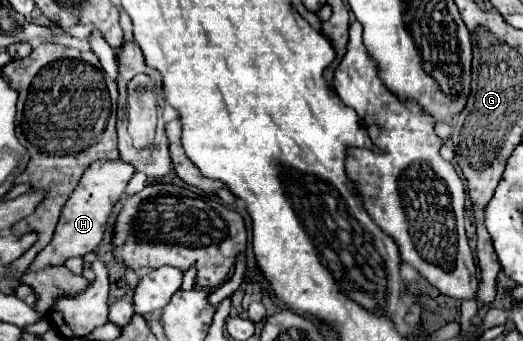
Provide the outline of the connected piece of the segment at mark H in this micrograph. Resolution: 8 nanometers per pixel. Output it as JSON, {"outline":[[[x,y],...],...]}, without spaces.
{"outline":[[[100,160],[92,164],[92,168],[84,172],[80,184],[76,186],[76,192],[64,206],[52,242],[36,256],[36,260],[28,266],[28,270],[40,272],[50,266],[62,266],[72,256],[86,256],[88,252],[92,252],[102,242],[110,212],[118,202],[118,198],[122,196],[124,188],[128,186],[132,174],[134,174],[132,164],[124,164],[122,160]]]}

